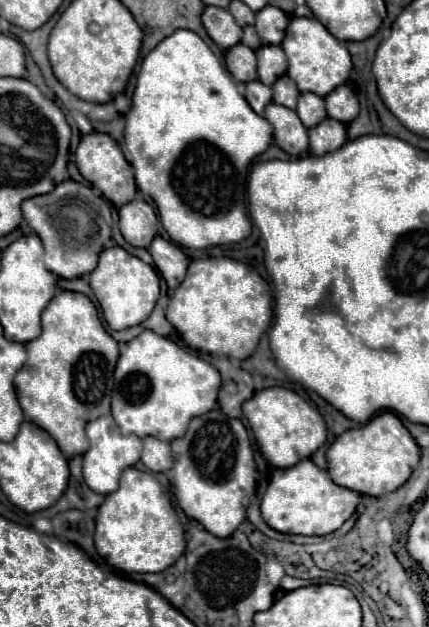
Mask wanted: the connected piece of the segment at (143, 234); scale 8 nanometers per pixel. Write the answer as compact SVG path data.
M133 199L119 209L119 229L133 247L149 247L157 233L155 209L143 199Z

